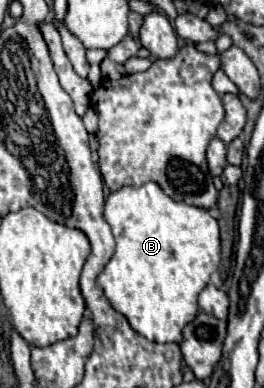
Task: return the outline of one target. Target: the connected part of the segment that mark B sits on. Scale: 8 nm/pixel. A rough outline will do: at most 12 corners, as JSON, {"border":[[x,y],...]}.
{"border":[[153,182],[105,200],[97,286],[147,340],[183,342],[220,266],[217,220]]}

